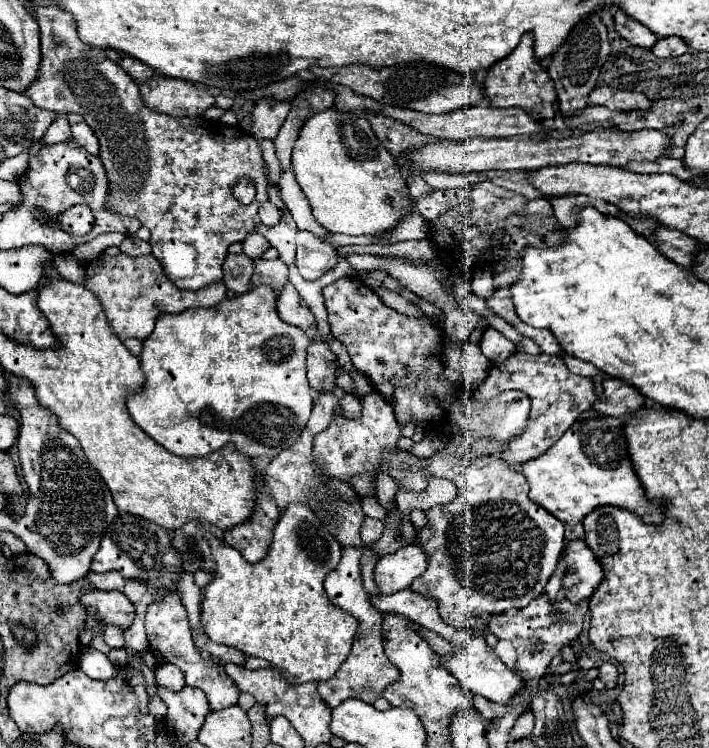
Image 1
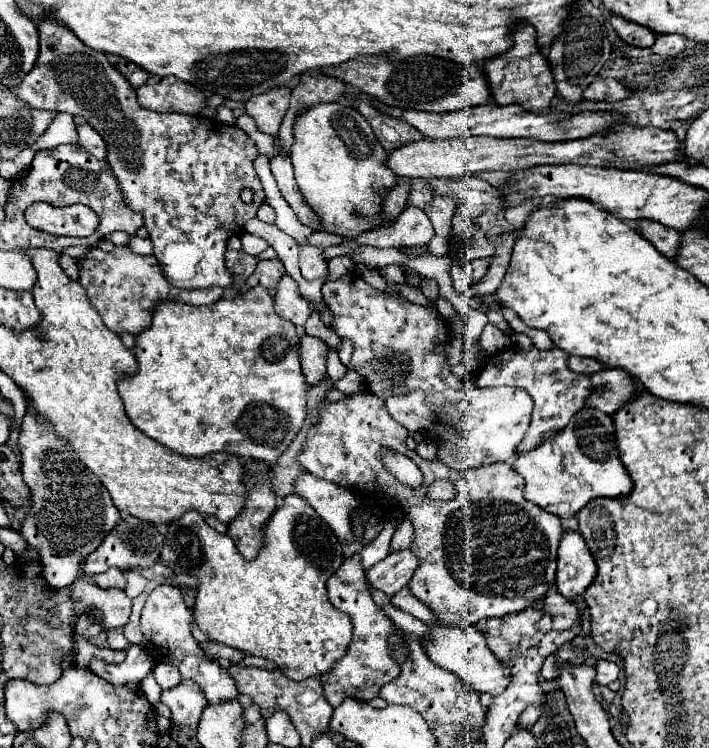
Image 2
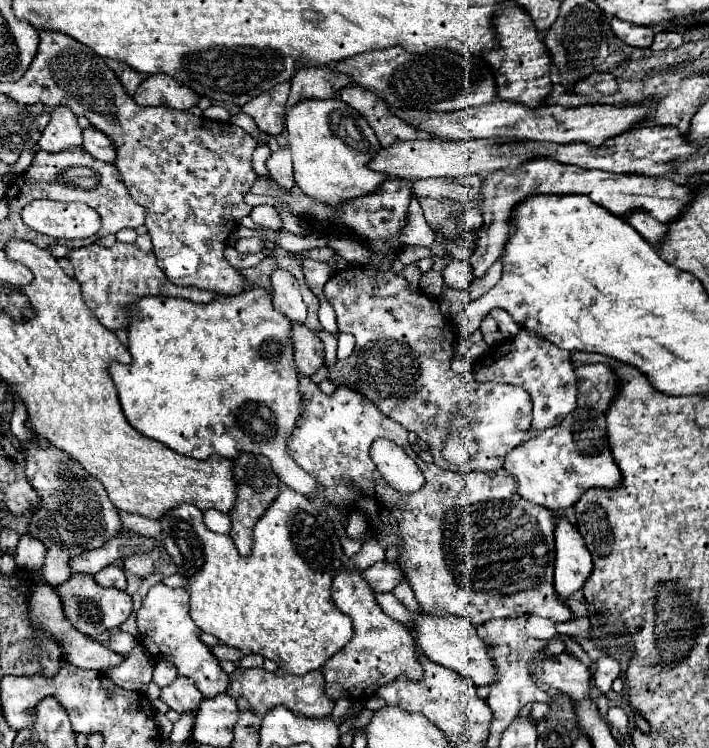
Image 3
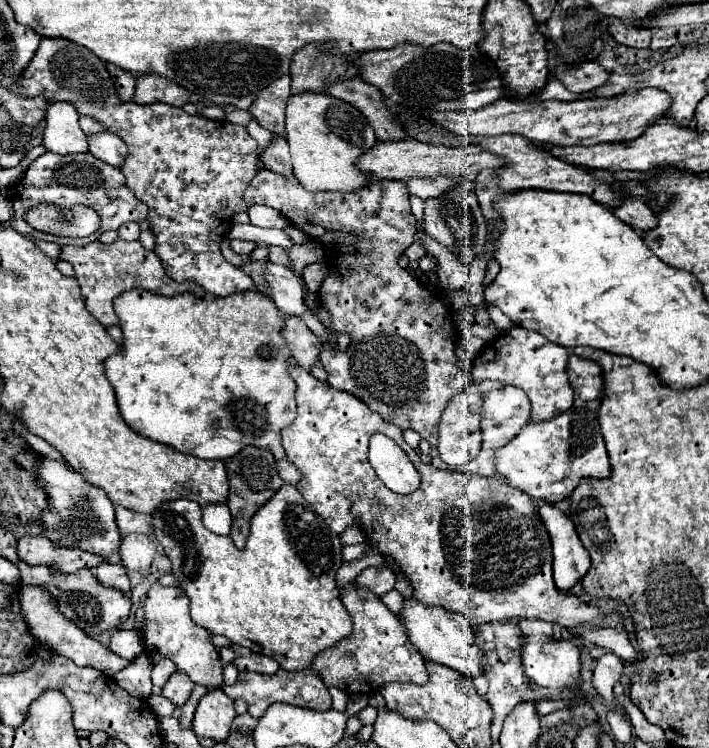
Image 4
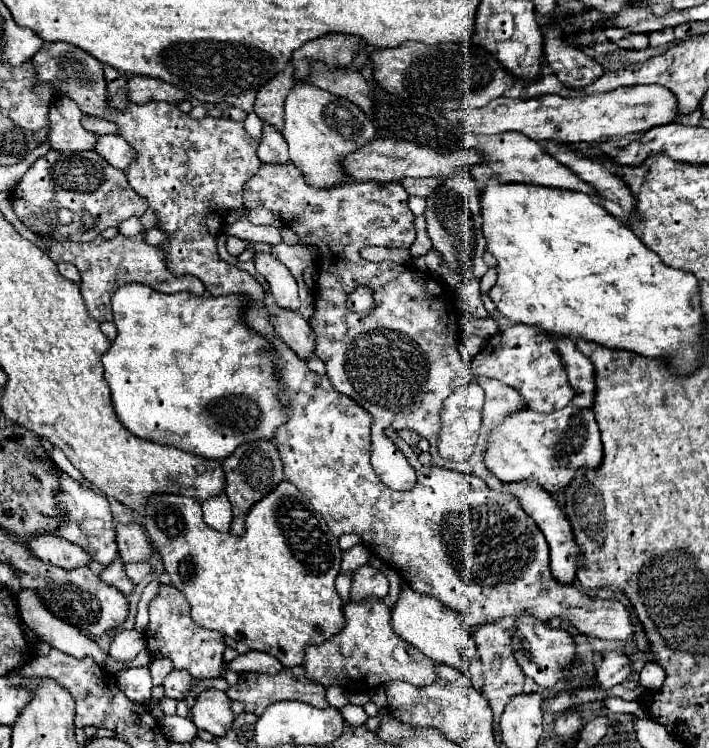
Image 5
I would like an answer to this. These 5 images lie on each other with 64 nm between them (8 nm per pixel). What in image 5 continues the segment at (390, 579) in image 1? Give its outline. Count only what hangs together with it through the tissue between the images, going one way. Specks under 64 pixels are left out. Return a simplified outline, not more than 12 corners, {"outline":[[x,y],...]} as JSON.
{"outline":[[364,564],[352,578],[352,600],[386,598],[388,578]]}

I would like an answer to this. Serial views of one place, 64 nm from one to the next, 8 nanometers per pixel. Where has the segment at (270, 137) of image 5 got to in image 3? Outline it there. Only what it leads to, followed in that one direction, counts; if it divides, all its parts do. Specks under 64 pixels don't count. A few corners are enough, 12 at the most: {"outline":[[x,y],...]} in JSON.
{"outline":[[288,148],[268,158],[270,176],[290,192],[294,186]]}

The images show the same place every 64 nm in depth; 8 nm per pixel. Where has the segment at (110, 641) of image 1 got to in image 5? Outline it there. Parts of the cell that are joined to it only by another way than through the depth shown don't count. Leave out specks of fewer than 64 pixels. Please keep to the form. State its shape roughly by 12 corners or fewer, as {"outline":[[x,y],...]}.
{"outline":[[122,630],[112,638],[110,656],[132,660],[144,648],[142,632]]}

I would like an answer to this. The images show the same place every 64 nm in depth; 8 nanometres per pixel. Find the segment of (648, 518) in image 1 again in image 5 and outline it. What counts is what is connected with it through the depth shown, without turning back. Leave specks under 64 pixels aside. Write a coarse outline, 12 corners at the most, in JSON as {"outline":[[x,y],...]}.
{"outline":[[526,408],[490,434],[502,482],[564,490],[600,468],[594,412]]}

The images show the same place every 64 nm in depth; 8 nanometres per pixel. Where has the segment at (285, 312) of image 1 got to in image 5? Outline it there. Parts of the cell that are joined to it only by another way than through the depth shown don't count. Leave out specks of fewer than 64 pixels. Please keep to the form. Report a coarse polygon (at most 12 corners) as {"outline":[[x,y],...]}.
{"outline":[[270,254],[254,256],[276,304],[298,310],[298,284]]}

